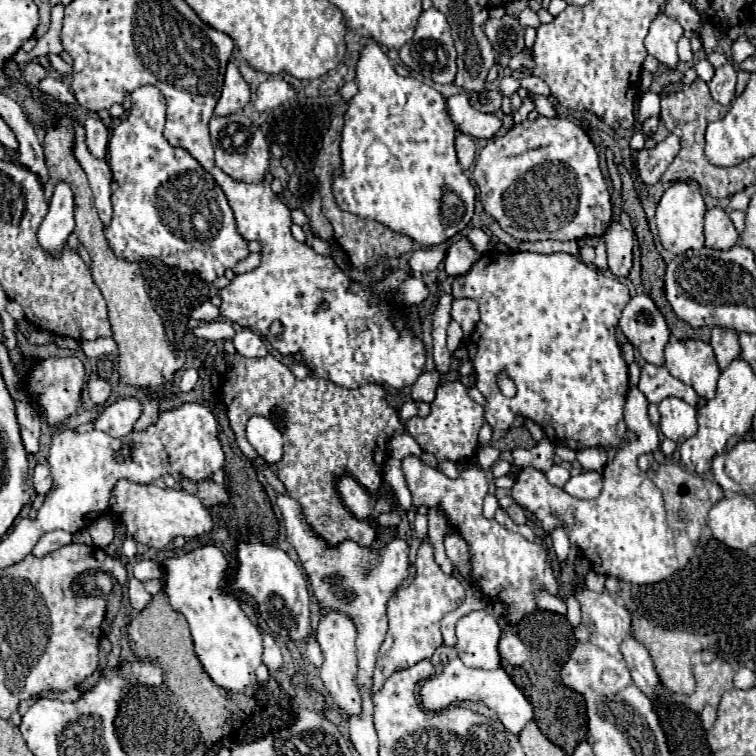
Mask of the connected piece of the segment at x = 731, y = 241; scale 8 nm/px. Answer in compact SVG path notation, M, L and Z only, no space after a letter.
M714 207L714 209L706 211L704 237L706 237L706 243L704 243L706 247L726 251L726 249L736 245L738 231L736 231L734 223L730 221L728 213L724 209L720 209L720 207Z

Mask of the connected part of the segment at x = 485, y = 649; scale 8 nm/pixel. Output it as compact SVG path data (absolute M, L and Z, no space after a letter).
M472 611L456 623L458 657L468 667L498 669L500 667L500 627L488 611Z

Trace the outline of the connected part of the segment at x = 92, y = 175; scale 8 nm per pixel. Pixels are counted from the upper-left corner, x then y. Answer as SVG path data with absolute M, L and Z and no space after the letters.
M72 117L74 123L74 131L76 131L76 145L74 145L74 157L78 159L78 163L84 167L90 187L92 187L92 195L96 201L96 209L98 215L102 219L102 223L108 227L110 219L112 219L112 205L110 205L110 183L112 183L112 171L108 167L106 161L100 161L96 157L92 157L84 145L84 127Z

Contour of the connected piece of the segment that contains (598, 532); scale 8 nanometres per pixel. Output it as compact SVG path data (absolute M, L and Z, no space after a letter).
M636 387L628 393L624 419L628 429L636 431L638 439L622 445L614 459L606 463L604 489L596 499L572 499L562 487L550 485L546 475L534 467L520 469L512 491L518 491L518 505L534 511L546 533L556 527L564 527L570 545L582 551L582 557L592 563L592 571L626 583L652 585L668 579L678 569L678 561L674 553L674 533L666 523L662 493L638 467L638 457L658 449L660 441L658 429L648 419L648 399Z

